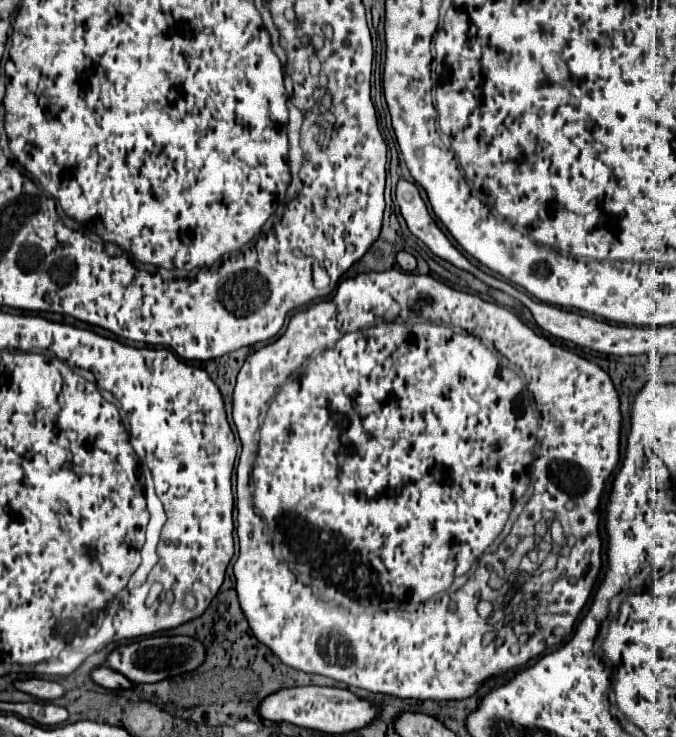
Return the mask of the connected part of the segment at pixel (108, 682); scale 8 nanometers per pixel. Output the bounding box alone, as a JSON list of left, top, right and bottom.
[92,666,134,690]

